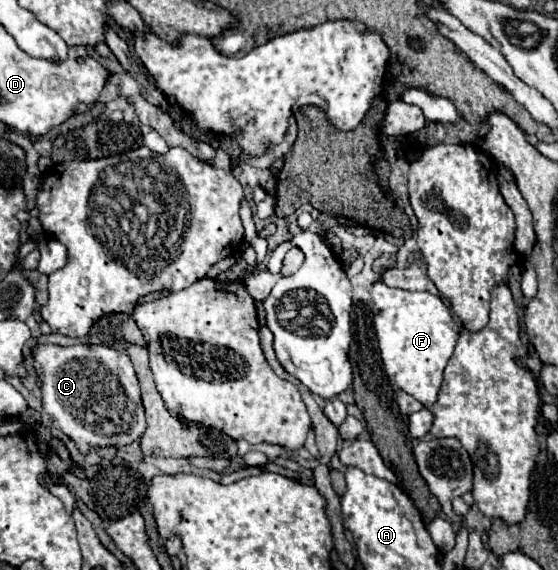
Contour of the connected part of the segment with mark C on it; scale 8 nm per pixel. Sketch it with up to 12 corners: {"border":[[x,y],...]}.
{"border":[[32,347],[40,401],[82,455],[142,437],[126,353]]}

